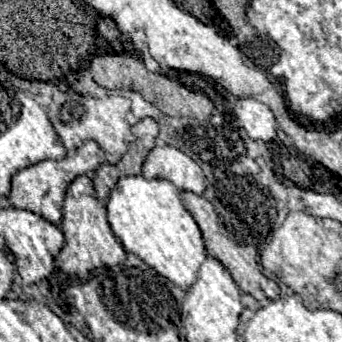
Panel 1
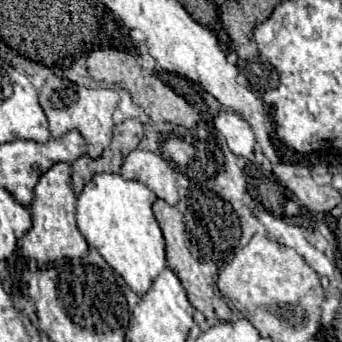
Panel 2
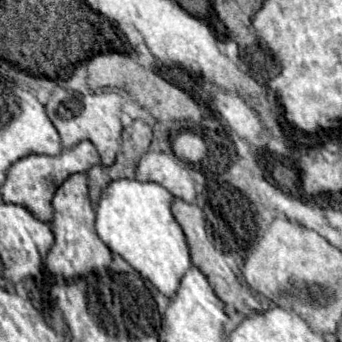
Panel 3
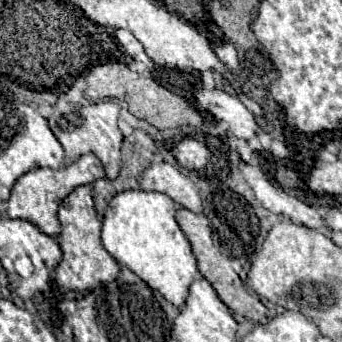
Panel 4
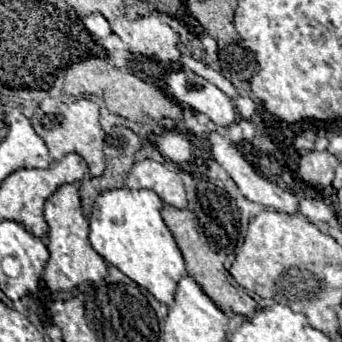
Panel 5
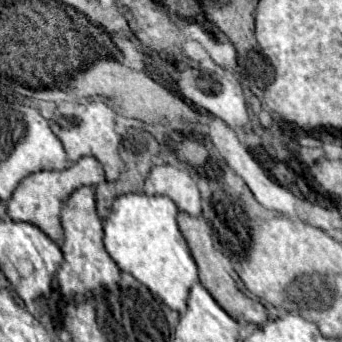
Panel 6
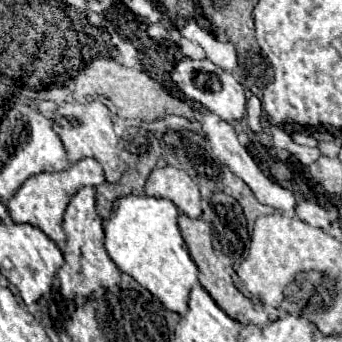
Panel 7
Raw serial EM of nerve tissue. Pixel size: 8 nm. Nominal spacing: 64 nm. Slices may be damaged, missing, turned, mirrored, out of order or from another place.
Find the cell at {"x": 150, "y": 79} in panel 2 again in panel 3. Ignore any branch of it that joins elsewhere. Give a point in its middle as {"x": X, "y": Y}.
{"x": 109, "y": 71}

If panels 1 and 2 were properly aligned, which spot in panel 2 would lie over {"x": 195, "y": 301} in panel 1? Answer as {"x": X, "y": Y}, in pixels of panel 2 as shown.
{"x": 147, "y": 306}

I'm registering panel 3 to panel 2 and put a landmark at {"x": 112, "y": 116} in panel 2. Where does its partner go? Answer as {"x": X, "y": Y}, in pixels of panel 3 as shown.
{"x": 120, "y": 120}

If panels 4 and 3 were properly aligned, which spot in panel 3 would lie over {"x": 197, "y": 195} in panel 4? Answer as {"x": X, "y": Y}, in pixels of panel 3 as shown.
{"x": 192, "y": 188}

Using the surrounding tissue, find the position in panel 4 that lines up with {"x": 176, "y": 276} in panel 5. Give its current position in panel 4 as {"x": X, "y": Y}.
{"x": 188, "y": 281}

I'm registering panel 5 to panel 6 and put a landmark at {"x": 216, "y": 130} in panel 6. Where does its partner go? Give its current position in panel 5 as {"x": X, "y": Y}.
{"x": 199, "y": 124}

